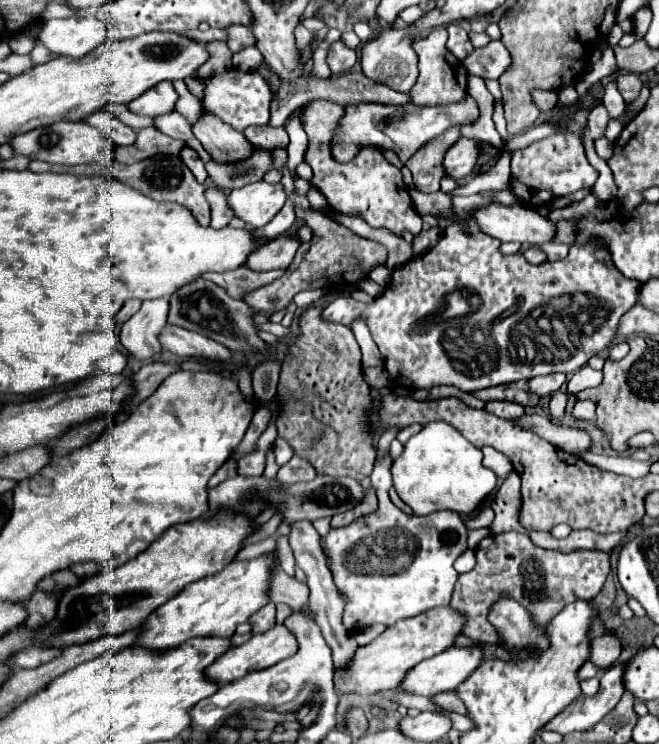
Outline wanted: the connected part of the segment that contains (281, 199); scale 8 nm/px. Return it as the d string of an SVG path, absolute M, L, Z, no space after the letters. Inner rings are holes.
M266 181L250 183L234 189L228 195L228 205L234 217L242 219L248 229L264 227L286 203L282 185L270 185Z

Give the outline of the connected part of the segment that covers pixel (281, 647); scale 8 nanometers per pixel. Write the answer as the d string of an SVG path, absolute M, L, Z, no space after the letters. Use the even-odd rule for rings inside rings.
M274 625L272 629L254 635L244 645L238 645L234 649L230 649L228 653L220 655L216 659L216 663L212 663L208 667L208 677L212 677L212 681L220 681L220 685L224 685L224 683L230 683L230 681L236 681L236 679L248 675L250 671L272 667L272 665L292 657L292 653L296 653L296 651L298 651L298 641L296 641L294 633L290 633L290 629L286 625Z

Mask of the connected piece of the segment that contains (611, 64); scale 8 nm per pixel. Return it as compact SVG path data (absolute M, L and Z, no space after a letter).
M611 48L602 49L602 57L594 64L591 74L584 76L583 81L578 81L576 86L578 94L580 96L586 94L594 83L597 83L603 77L612 75L616 71L619 71L619 69L615 62L613 50Z

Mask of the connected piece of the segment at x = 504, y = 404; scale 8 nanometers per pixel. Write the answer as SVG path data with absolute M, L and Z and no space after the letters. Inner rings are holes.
M490 401L490 403L486 403L484 409L500 419L516 419L516 417L522 417L526 413L524 405L512 403L512 401Z

